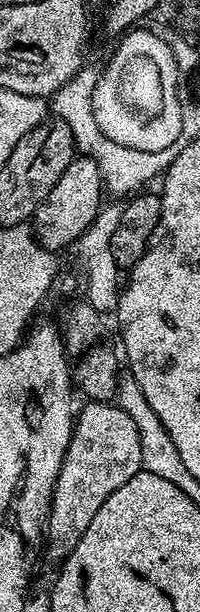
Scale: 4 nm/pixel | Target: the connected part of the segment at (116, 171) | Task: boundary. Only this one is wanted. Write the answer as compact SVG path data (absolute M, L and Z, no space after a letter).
M106 62L98 64L98 66L84 65L78 73L58 89L56 94L52 95L51 110L60 121L70 124L78 151L82 155L94 159L98 164L104 189L114 197L123 198L126 197L123 195L127 193L130 195L142 189L144 187L142 185L155 176L157 178L162 175L182 150L183 140L182 138L173 138L163 148L137 148L137 146L119 142L113 136L109 136L103 130L103 126L99 124L97 112L95 112L95 94L97 94L99 84L107 76L107 72L109 72L109 65Z

